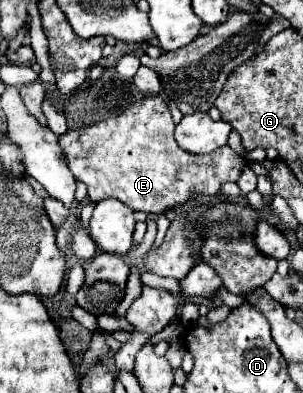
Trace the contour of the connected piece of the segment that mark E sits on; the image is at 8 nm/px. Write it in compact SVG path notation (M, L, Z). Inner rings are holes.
M147 95L115 117L89 127L69 129L59 135L59 147L77 181L87 185L93 203L115 197L133 211L147 215L165 213L199 193L213 195L223 183L239 179L245 159L231 147L225 145L207 155L193 155L175 143L173 129L175 123L165 99L161 95Z

